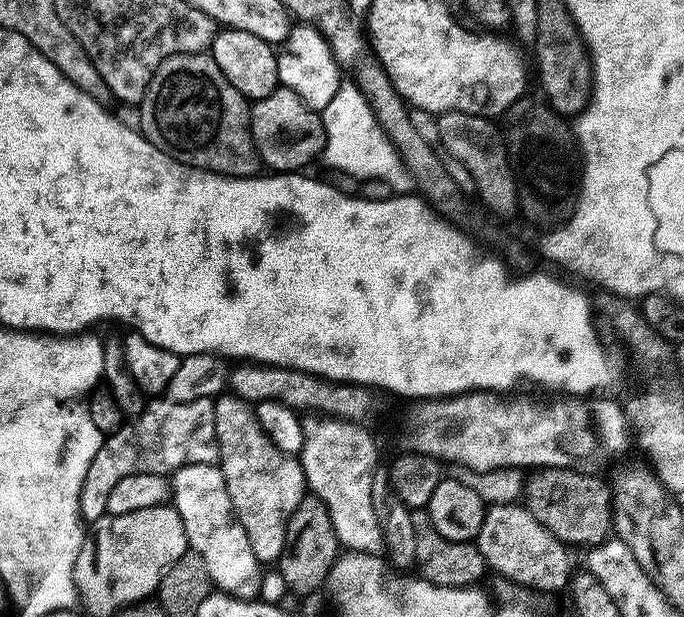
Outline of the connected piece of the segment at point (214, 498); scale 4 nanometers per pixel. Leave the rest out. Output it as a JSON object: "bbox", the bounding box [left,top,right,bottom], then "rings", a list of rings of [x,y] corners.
{"bbox":[171,464,262,600],"rings":[[[188,464],[176,469],[171,482],[174,506],[182,518],[182,526],[186,526],[189,549],[202,554],[202,562],[206,562],[206,570],[210,570],[213,585],[221,593],[238,600],[257,599],[261,595],[262,565],[232,508],[222,470],[216,464]]]}

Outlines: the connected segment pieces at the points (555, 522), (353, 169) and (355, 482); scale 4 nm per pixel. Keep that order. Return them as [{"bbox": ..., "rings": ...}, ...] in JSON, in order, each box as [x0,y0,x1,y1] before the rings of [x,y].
[{"bbox":[522,467,610,545],"rings":[[[545,467],[529,471],[524,482],[522,500],[530,510],[530,514],[534,514],[540,522],[547,525],[559,540],[569,545],[584,543],[587,545],[589,542],[603,539],[606,534],[604,531],[607,528],[609,531],[610,524],[606,519],[605,497],[603,500],[596,492],[588,496],[588,476],[584,472],[576,471],[572,468]]]},{"bbox":[322,86,411,194],"rings":[[[352,86],[343,87],[330,100],[322,114],[325,130],[330,136],[330,146],[324,160],[327,167],[332,166],[338,169],[339,173],[350,176],[354,180],[360,179],[363,175],[381,175],[398,194],[407,193],[411,189],[409,172],[403,164],[403,157],[377,122],[363,92]]]},{"bbox":[298,419,382,554],"rings":[[[355,419],[336,420],[332,428],[340,432],[340,436],[331,436],[322,421],[308,420],[308,441],[298,453],[300,465],[304,467],[304,479],[307,487],[327,505],[341,545],[348,550],[375,554],[382,548],[382,520],[376,516],[371,498],[371,480],[378,475],[378,450],[370,441],[361,438]]]}]

